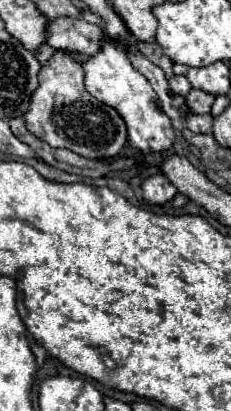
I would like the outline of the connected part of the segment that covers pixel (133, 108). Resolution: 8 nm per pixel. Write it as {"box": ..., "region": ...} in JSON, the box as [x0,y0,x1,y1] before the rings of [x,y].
{"box":[84,42,174,154],"region":[[[106,42],[104,48],[84,62],[86,72],[86,90],[98,98],[100,102],[112,106],[128,128],[128,144],[144,154],[150,152],[166,152],[174,144],[174,128],[170,118],[158,108],[158,94],[152,90],[146,76],[142,76],[136,68],[132,68],[128,56],[114,42]]]}

